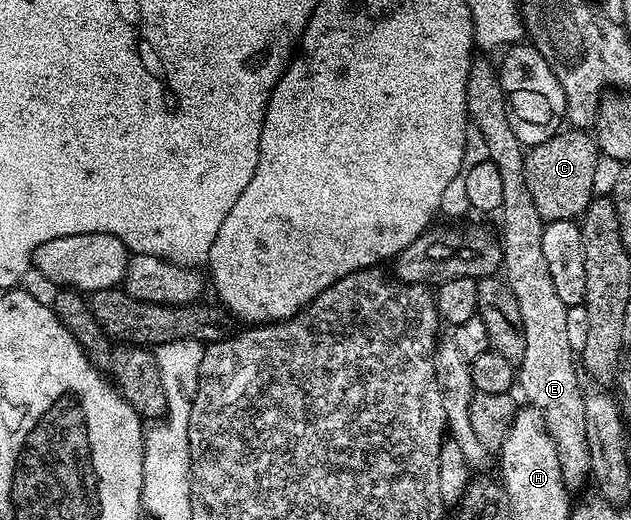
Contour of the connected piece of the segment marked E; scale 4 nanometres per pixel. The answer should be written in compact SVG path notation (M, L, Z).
M472 59L467 79L467 114L473 127L481 130L481 138L485 138L487 159L493 161L497 174L501 174L501 206L497 210L497 217L503 223L501 268L508 286L513 294L517 294L525 334L525 354L517 361L517 388L527 395L526 403L542 416L543 424L553 438L553 446L557 446L563 485L575 490L591 480L591 463L589 442L585 438L585 392L579 389L581 372L577 367L577 354L569 346L565 327L569 305L561 302L553 287L553 278L549 278L549 266L541 250L545 221L541 214L537 214L533 194L529 194L525 182L525 146L511 125L507 96L494 63Z

